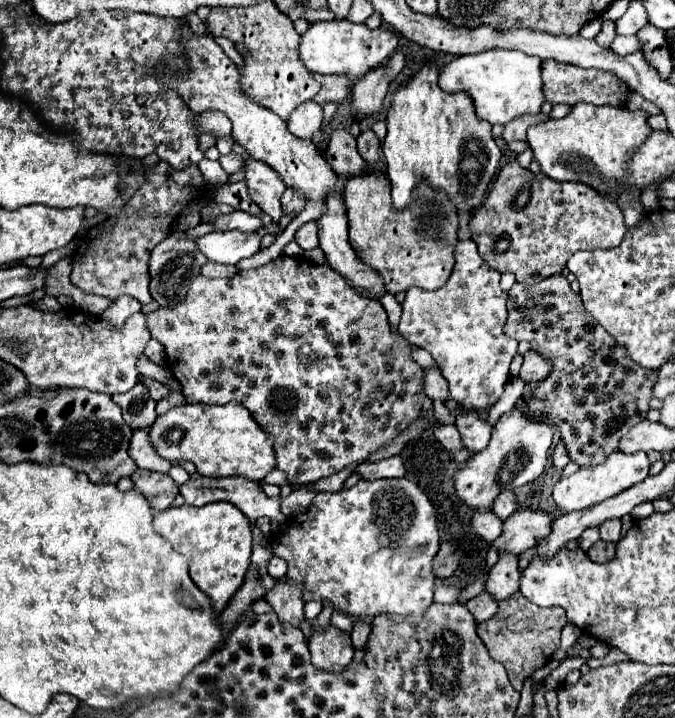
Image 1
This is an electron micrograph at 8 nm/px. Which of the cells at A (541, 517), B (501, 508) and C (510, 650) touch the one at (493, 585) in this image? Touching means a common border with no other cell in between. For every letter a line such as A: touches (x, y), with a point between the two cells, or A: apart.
A: touches (509, 552)
B: apart
C: touches (508, 595)

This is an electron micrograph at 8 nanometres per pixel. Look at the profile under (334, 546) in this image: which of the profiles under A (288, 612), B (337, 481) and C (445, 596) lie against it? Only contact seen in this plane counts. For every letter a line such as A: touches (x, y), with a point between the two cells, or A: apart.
A: touches (299, 585)
B: touches (329, 492)
C: touches (433, 591)

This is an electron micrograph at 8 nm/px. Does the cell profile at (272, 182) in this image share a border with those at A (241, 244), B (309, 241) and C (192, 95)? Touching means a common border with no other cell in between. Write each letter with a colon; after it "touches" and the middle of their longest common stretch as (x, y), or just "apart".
A: apart
B: apart
C: touches (271, 169)

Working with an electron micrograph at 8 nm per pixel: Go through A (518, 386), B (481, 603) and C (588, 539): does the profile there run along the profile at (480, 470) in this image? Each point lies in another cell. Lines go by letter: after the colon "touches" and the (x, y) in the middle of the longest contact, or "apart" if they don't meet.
A: touches (503, 413)
B: apart
C: apart

